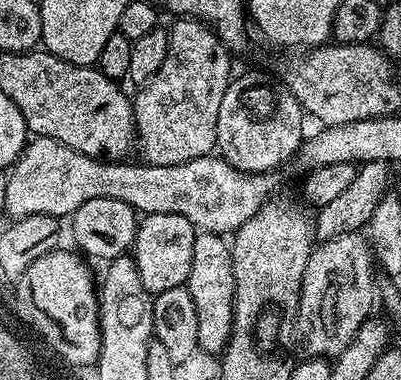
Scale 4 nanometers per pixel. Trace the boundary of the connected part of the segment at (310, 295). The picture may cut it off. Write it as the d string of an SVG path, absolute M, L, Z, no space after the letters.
M364 233L340 234L318 241L309 253L307 268L301 277L301 299L297 305L296 325L305 337L305 354L336 356L353 342L355 332L370 321L375 302L373 286L374 258Z

